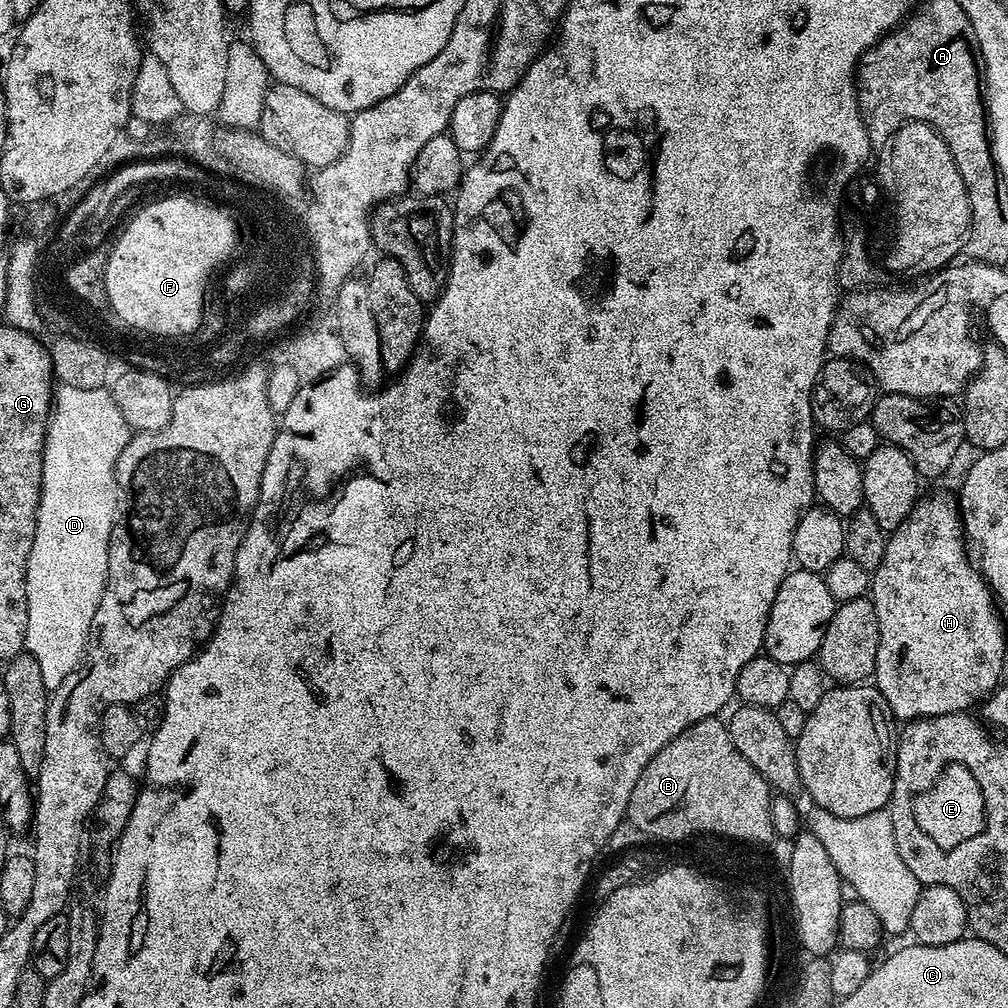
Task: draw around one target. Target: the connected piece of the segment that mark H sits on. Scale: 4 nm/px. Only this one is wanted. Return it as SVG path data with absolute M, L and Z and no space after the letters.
M926 496L917 499L902 526L887 537L882 566L870 576L870 599L878 618L874 687L900 722L971 709L975 700L983 701L996 691L1004 672L1004 624L996 613L998 604L991 588L970 563L957 501Z

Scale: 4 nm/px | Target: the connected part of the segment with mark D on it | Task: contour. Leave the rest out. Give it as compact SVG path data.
M57 383L52 398L52 410L48 417L48 432L44 436L44 485L40 488L40 510L36 513L36 533L34 542L30 546L30 558L26 566L26 602L28 613L26 614L26 634L24 646L32 655L34 662L42 670L42 682L50 690L62 686L62 682L80 664L84 656L84 649L88 647L88 633L92 631L92 619L94 610L98 610L98 602L104 593L104 584L108 580L108 539L112 533L112 526L122 507L120 488L116 484L116 460L120 452L127 446L130 439L130 429L126 418L122 418L122 410L114 402L111 391L107 387L94 390L78 390L78 386L66 386Z

